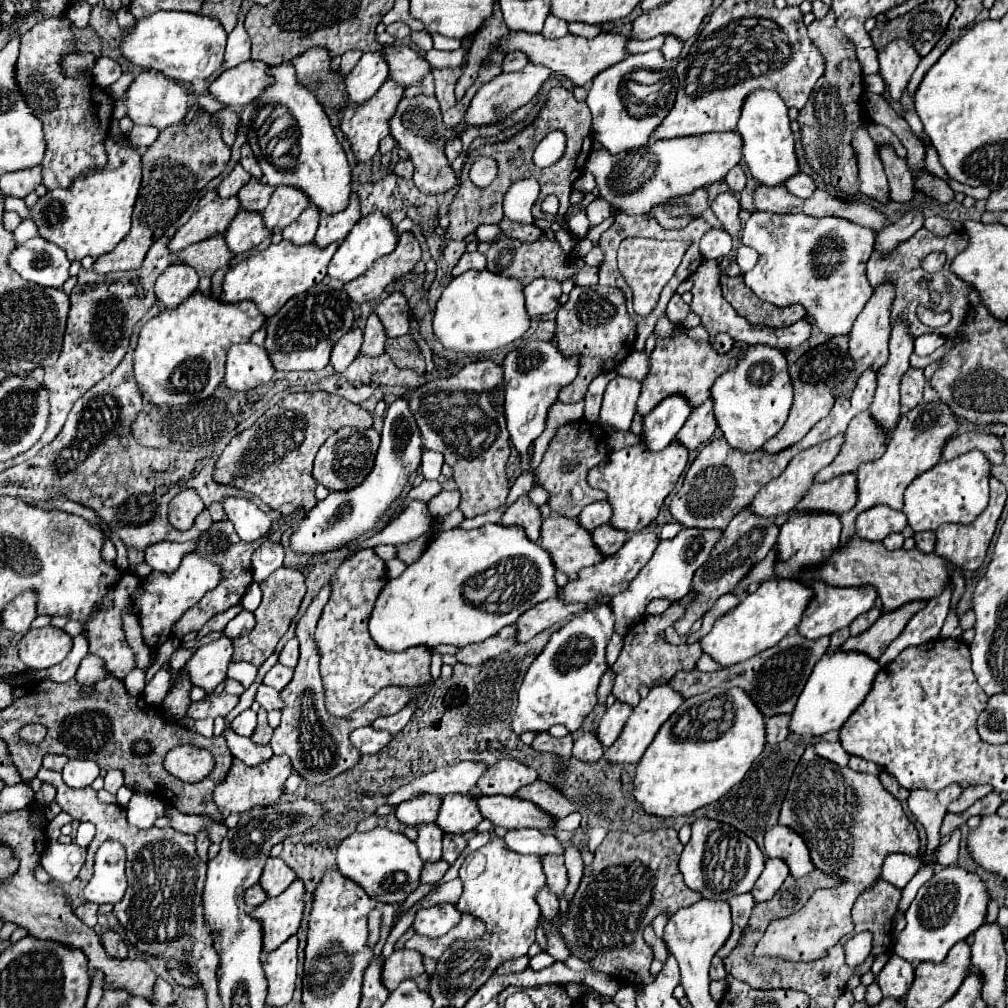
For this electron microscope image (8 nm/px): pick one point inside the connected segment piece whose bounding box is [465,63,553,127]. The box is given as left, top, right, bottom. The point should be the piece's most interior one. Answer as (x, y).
(509, 91)

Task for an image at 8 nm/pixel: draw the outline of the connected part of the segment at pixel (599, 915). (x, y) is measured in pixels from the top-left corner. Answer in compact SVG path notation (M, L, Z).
M657 829L639 835L631 835L623 831L607 833L603 845L597 849L593 863L585 869L579 891L575 893L575 899L569 907L567 923L561 923L561 919L551 921L561 931L571 953L579 959L591 961L597 971L609 973L621 983L633 983L633 981L651 983L649 965L653 961L653 947L643 941L643 929L657 915L661 913L671 915L681 907L687 907L701 899L701 895L689 889L683 881L683 875L679 871L681 851L683 851L683 843L679 841L679 833L675 829Z

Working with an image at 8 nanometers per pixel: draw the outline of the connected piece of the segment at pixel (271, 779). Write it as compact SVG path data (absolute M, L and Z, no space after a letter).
M273 755L271 759L255 765L255 767L249 767L245 765L241 759L233 759L231 763L231 769L227 773L227 777L215 787L213 791L213 801L217 805L217 809L222 812L226 818L231 814L241 814L261 805L261 807L267 807L271 803L277 803L277 799L285 793L283 791L283 785L287 781L287 777L293 773L293 767L291 767L291 759L285 757L285 755Z

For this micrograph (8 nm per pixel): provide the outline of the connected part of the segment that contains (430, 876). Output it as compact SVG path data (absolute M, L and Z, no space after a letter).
M441 859L437 863L425 863L425 867L421 871L421 883L435 883L435 881L443 879L447 869L449 869L449 863L445 859Z

